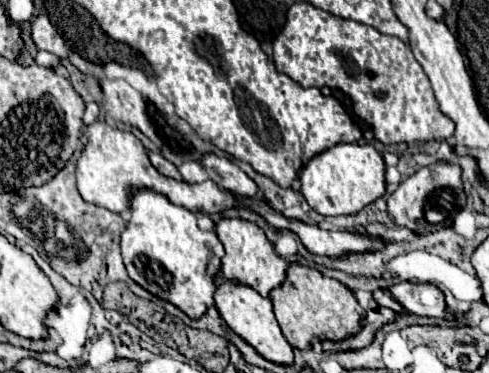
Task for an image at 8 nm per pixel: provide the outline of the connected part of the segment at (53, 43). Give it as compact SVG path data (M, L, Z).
M38 16L32 22L32 38L34 38L34 44L38 50L52 52L58 58L66 58L70 52L70 48L64 44L64 40L58 36L54 26L50 24L48 16Z

